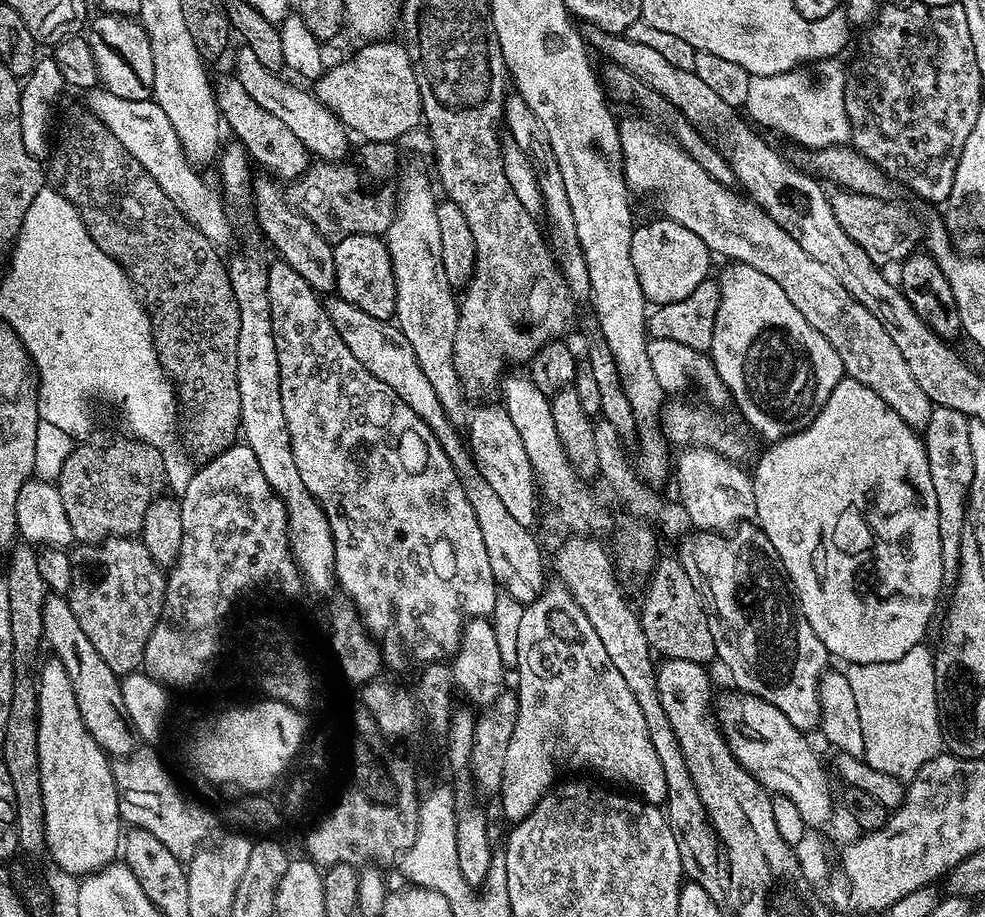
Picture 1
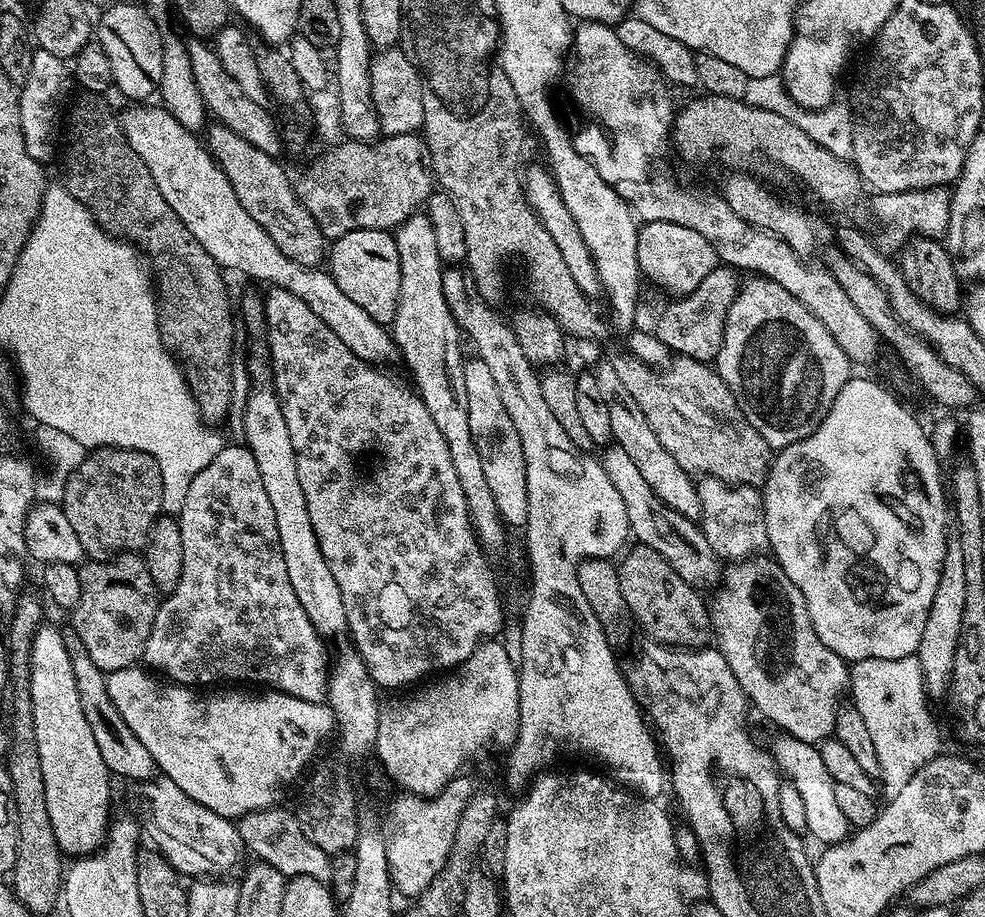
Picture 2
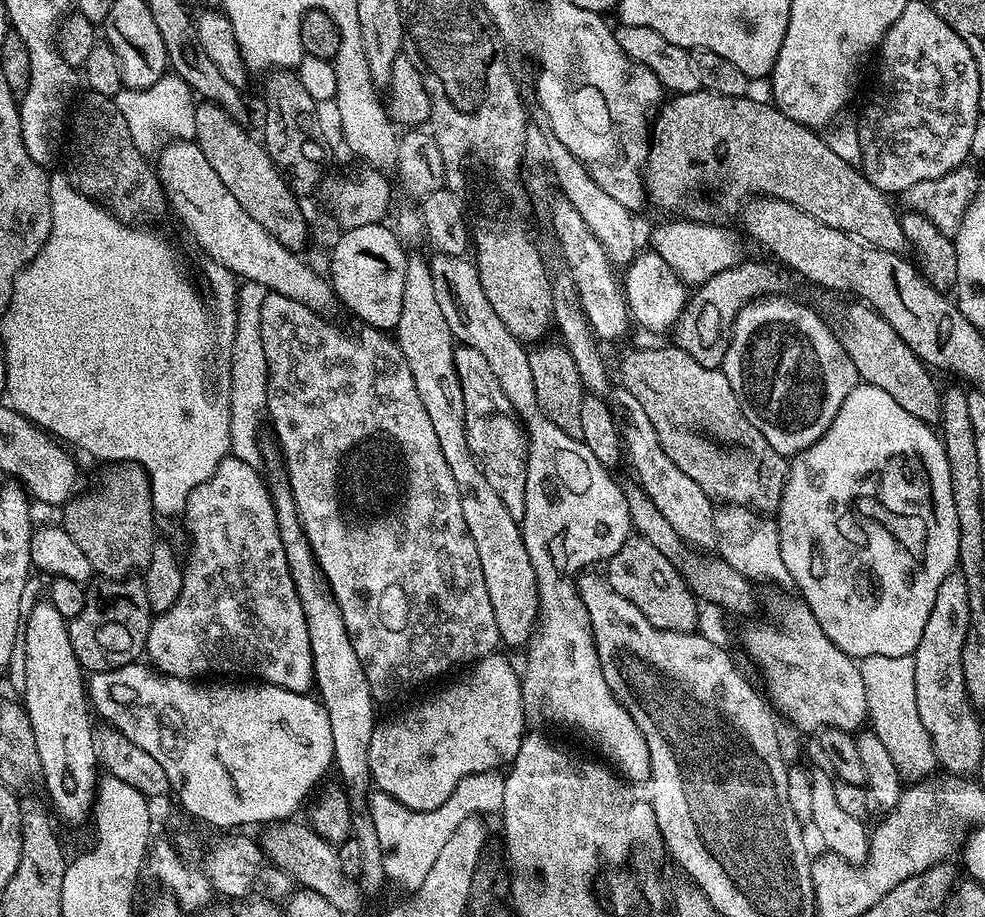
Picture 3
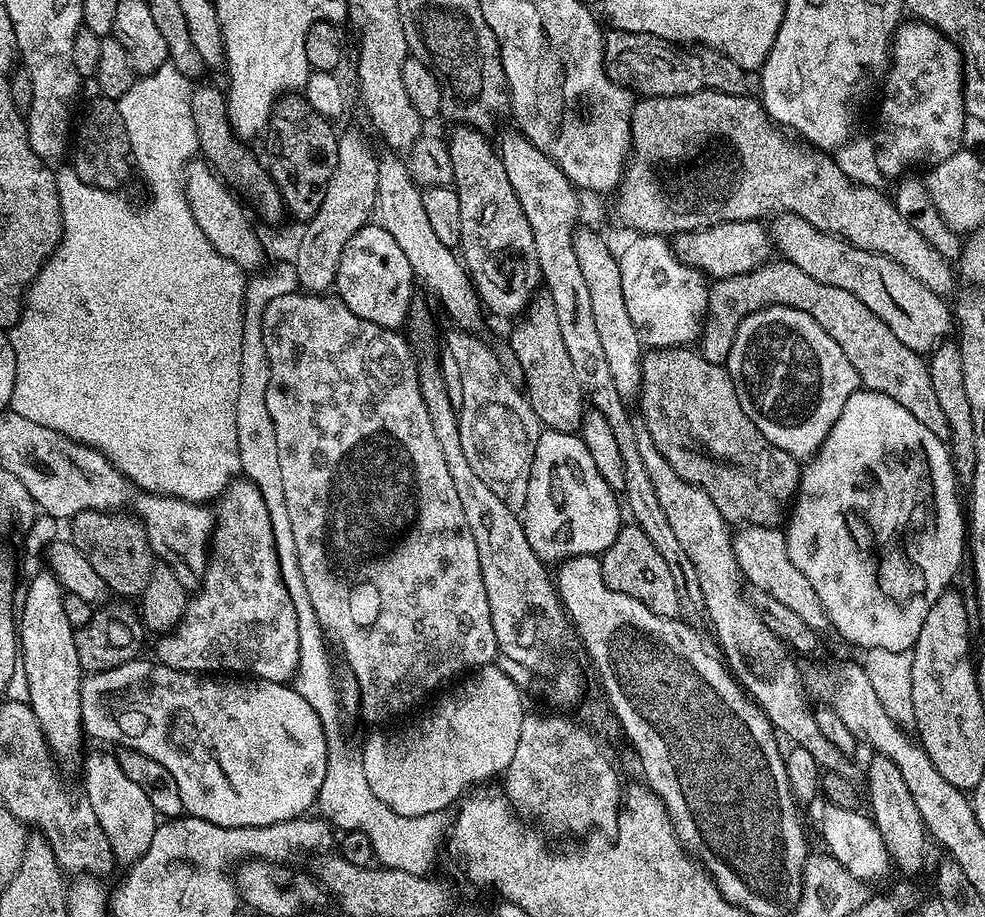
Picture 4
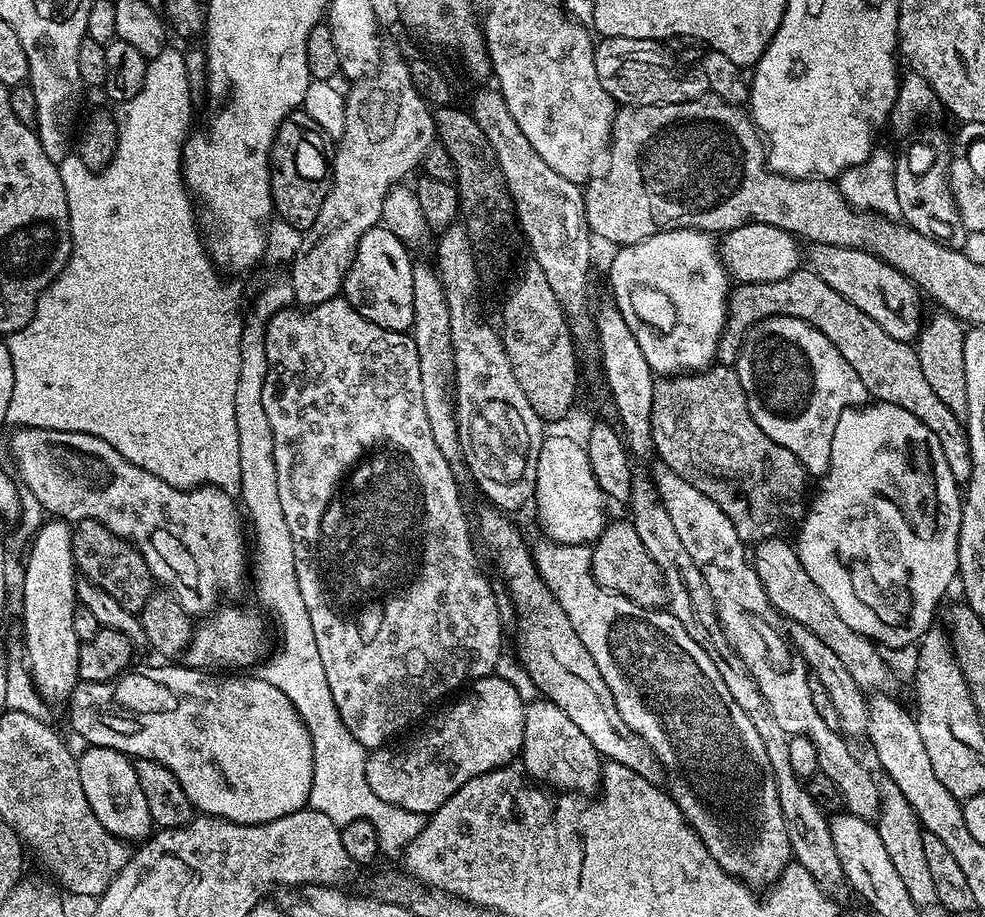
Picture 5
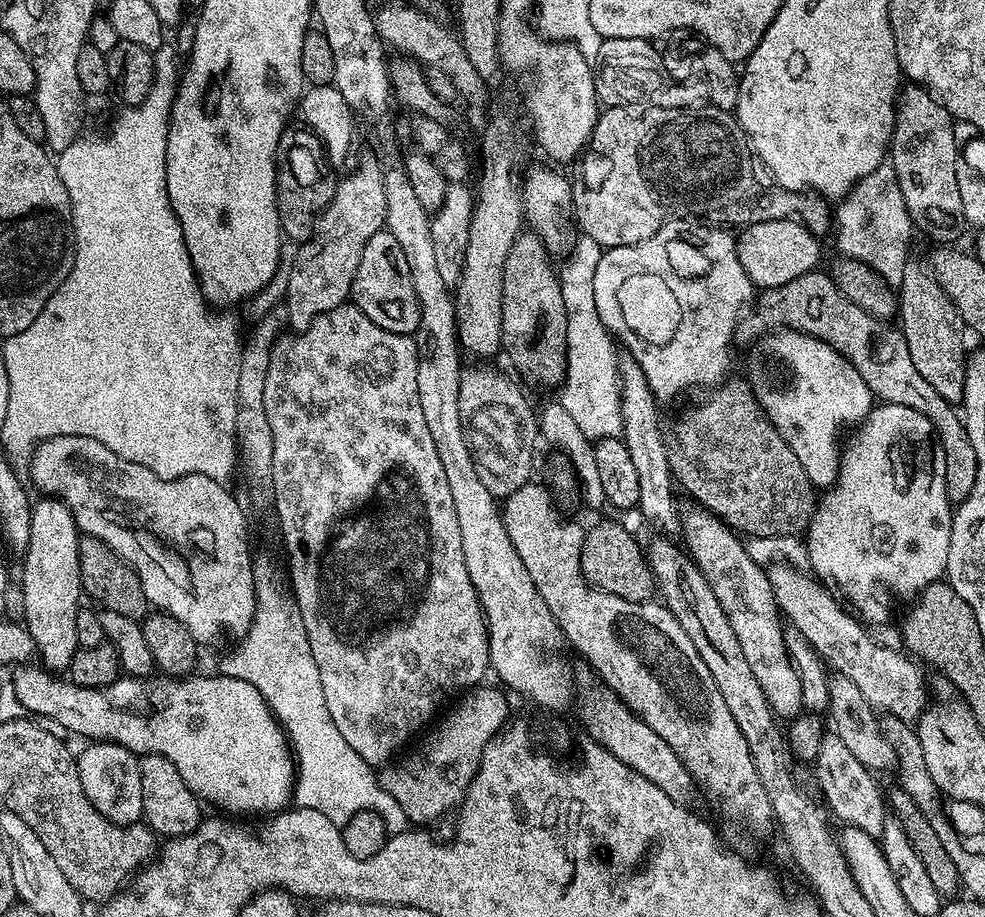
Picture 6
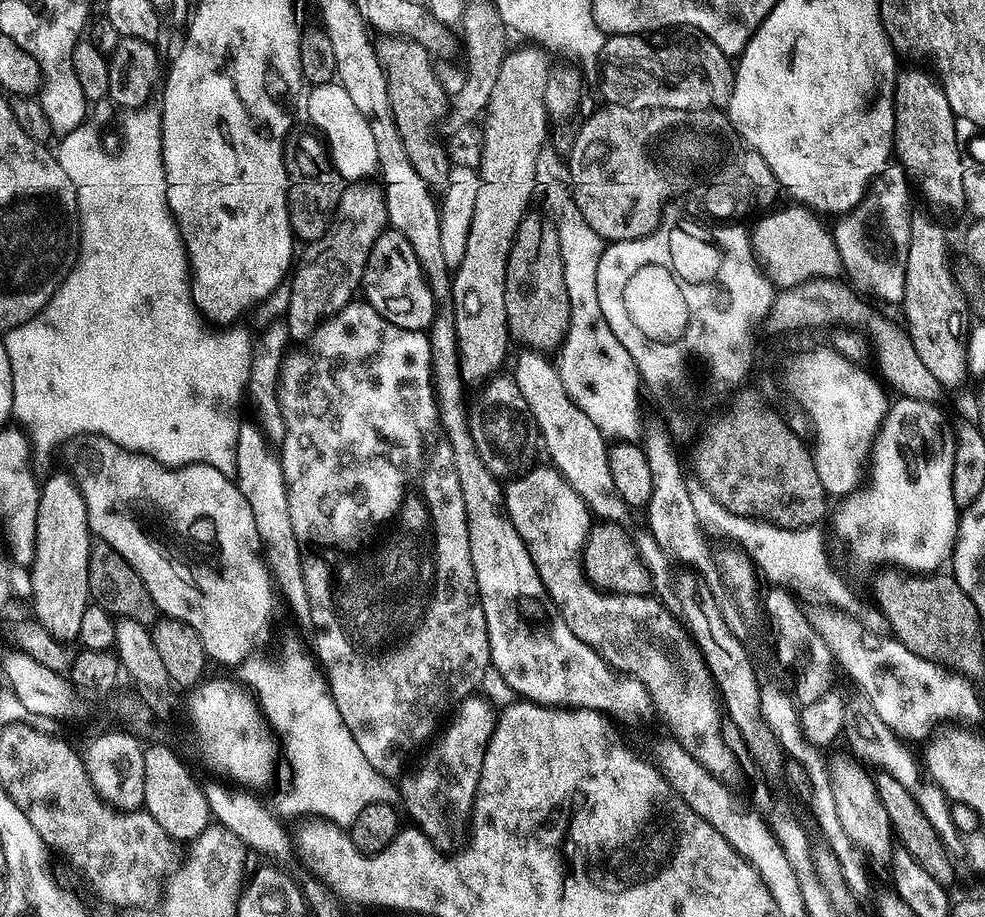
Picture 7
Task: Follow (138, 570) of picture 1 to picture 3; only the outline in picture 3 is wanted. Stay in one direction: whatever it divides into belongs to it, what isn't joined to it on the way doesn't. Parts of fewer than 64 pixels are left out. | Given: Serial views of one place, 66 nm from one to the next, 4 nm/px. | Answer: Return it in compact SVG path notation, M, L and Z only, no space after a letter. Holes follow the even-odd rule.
M100 578L91 587L87 589L88 597L82 614L78 614L76 620L68 621L70 646L74 646L74 654L81 669L91 674L109 672L137 663L145 655L148 631L154 619L152 607L146 598L143 579Z

